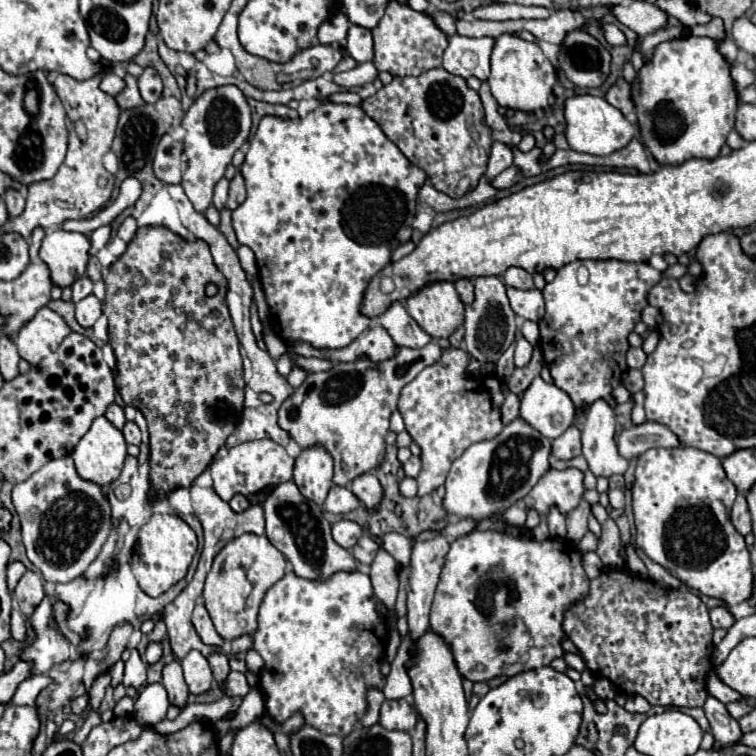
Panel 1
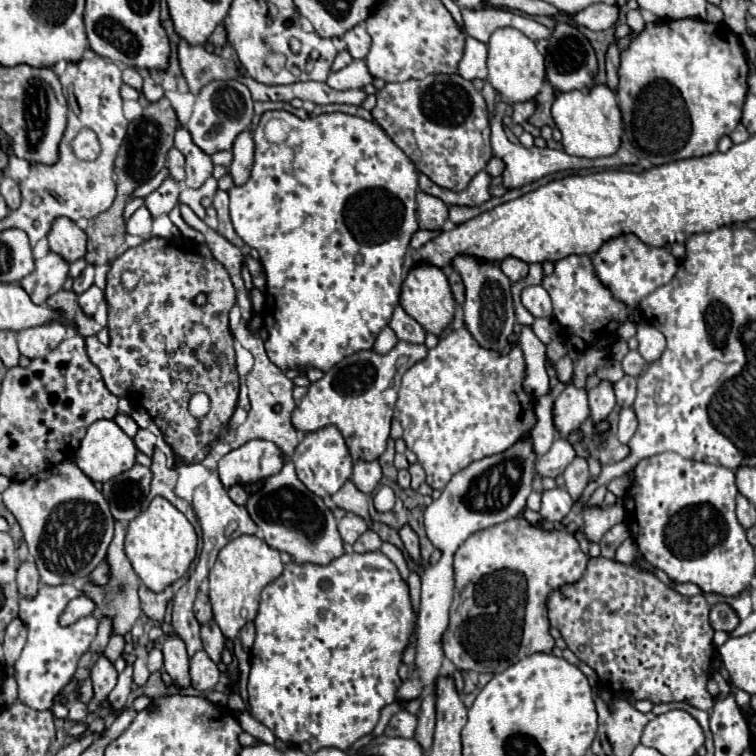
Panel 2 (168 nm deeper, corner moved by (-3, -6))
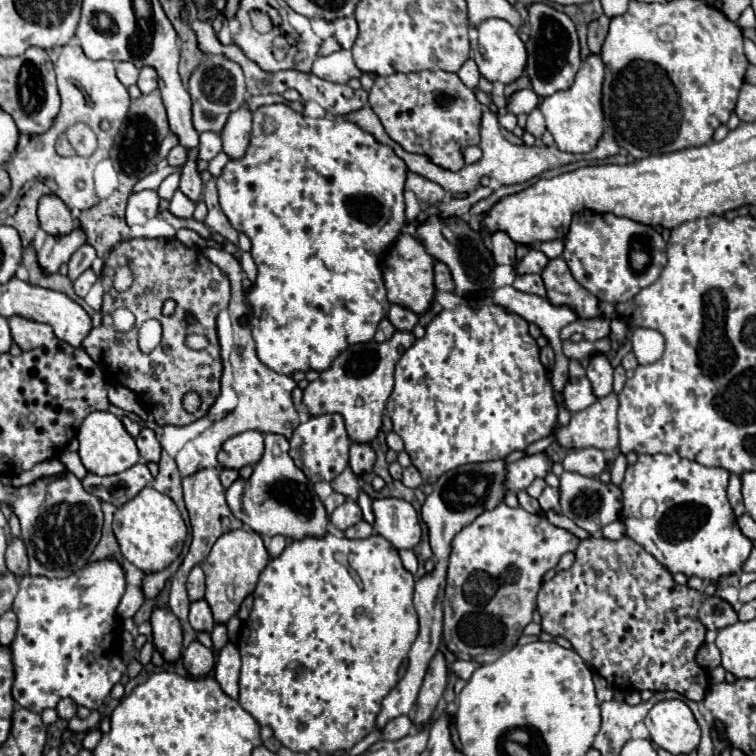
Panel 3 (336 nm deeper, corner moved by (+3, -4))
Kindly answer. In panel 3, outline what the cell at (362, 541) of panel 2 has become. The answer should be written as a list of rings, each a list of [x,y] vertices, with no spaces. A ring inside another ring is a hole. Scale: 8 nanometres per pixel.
[[[358,522],[356,526],[352,526],[352,528],[348,528],[346,532],[346,538],[354,538],[354,540],[360,540],[360,538],[370,538],[372,534],[374,534],[374,528],[368,524],[368,522]]]

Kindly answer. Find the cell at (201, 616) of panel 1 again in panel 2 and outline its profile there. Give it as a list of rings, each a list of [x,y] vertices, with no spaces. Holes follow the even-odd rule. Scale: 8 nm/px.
[[[198,592],[198,596],[196,596],[194,614],[196,614],[196,620],[198,620],[200,624],[212,620],[212,606],[210,606],[210,600],[208,600],[208,596],[206,596],[204,592]]]

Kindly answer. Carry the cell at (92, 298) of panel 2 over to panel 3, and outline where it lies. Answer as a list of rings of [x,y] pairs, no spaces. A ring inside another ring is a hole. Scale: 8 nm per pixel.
[[[86,270],[76,282],[74,282],[74,290],[80,298],[84,298],[88,294],[88,290],[94,286],[94,282],[98,280],[98,276],[92,272],[92,270]]]

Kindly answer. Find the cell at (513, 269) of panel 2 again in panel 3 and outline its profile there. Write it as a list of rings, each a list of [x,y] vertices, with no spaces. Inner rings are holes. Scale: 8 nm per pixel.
[[[494,232],[492,234],[492,256],[496,264],[506,264],[506,266],[516,266],[516,244],[510,240],[508,234],[504,232]]]

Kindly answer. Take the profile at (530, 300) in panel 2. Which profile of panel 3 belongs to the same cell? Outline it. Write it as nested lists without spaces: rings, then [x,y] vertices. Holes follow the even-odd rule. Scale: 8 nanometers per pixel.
[[[524,274],[524,276],[518,276],[512,286],[516,290],[524,290],[526,294],[540,294],[540,298],[546,296],[546,290],[544,290],[544,284],[542,284],[540,274]]]

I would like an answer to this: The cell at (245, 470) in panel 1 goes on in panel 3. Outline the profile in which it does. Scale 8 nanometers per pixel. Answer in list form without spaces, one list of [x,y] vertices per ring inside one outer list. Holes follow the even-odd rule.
[[[244,432],[224,442],[222,450],[218,452],[218,464],[222,468],[240,470],[244,466],[254,466],[256,462],[260,462],[262,454],[264,436],[260,432]]]

